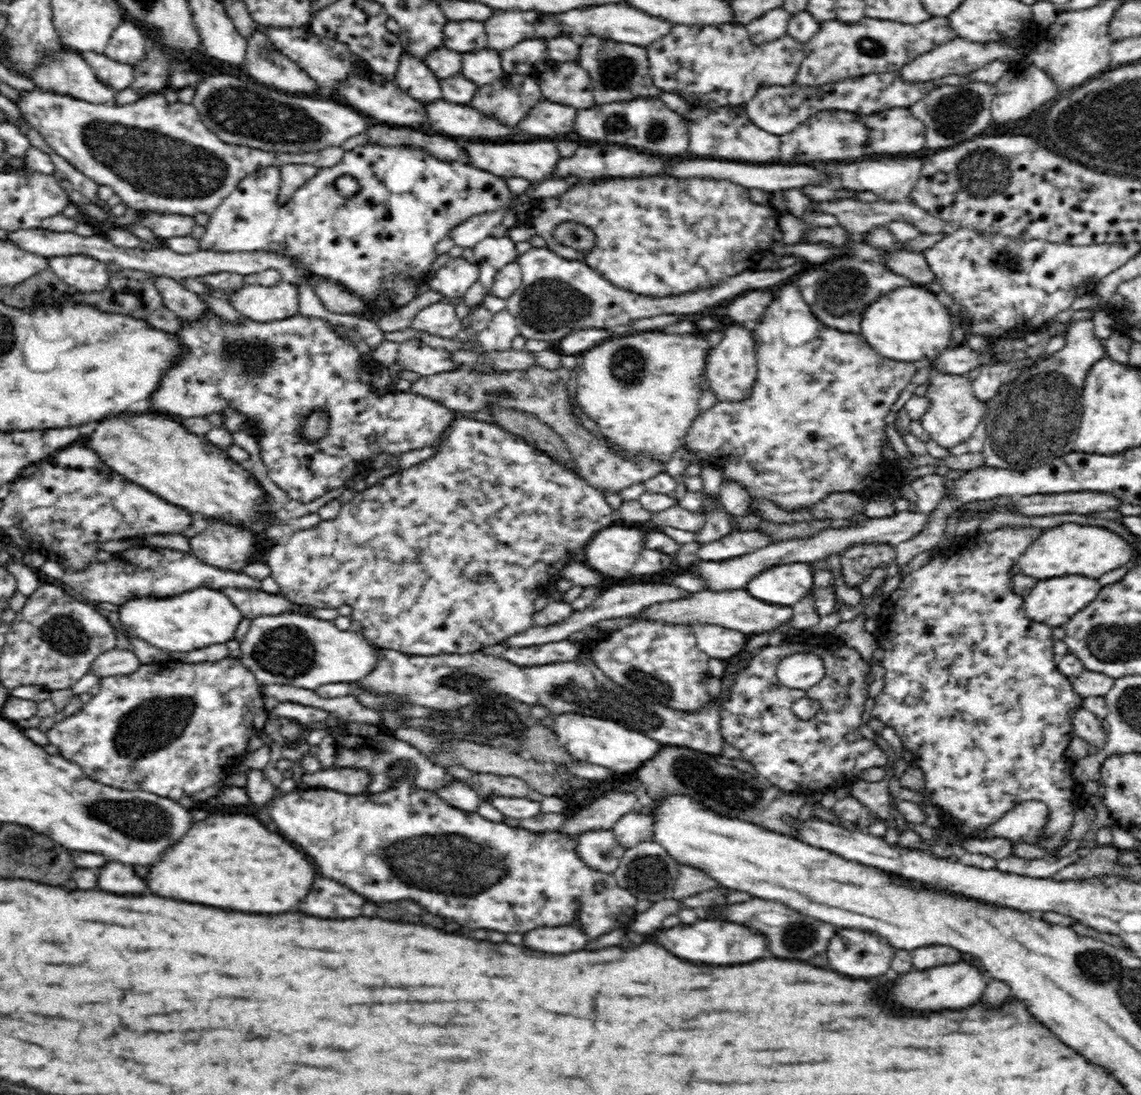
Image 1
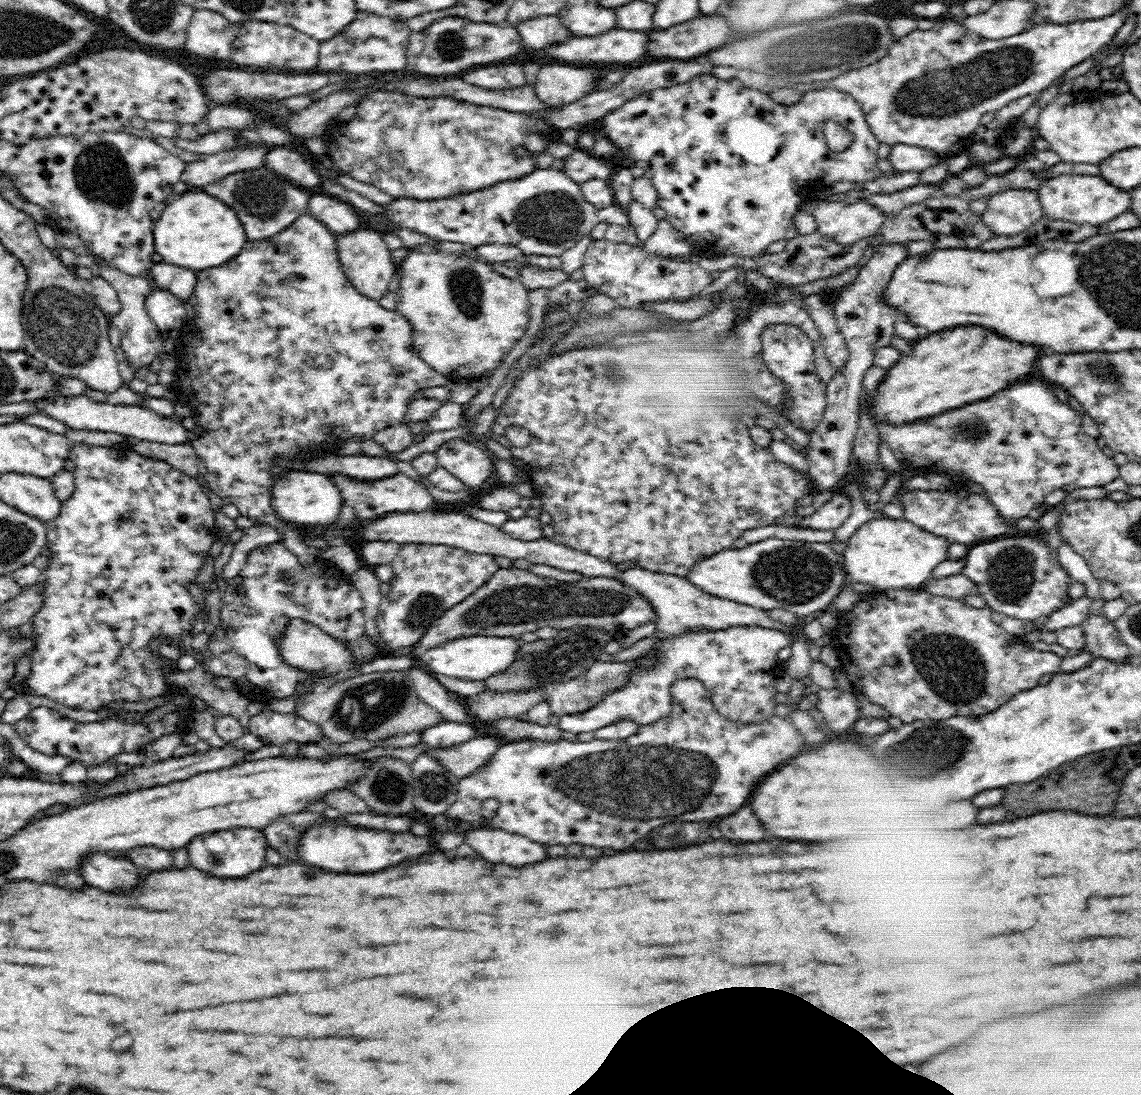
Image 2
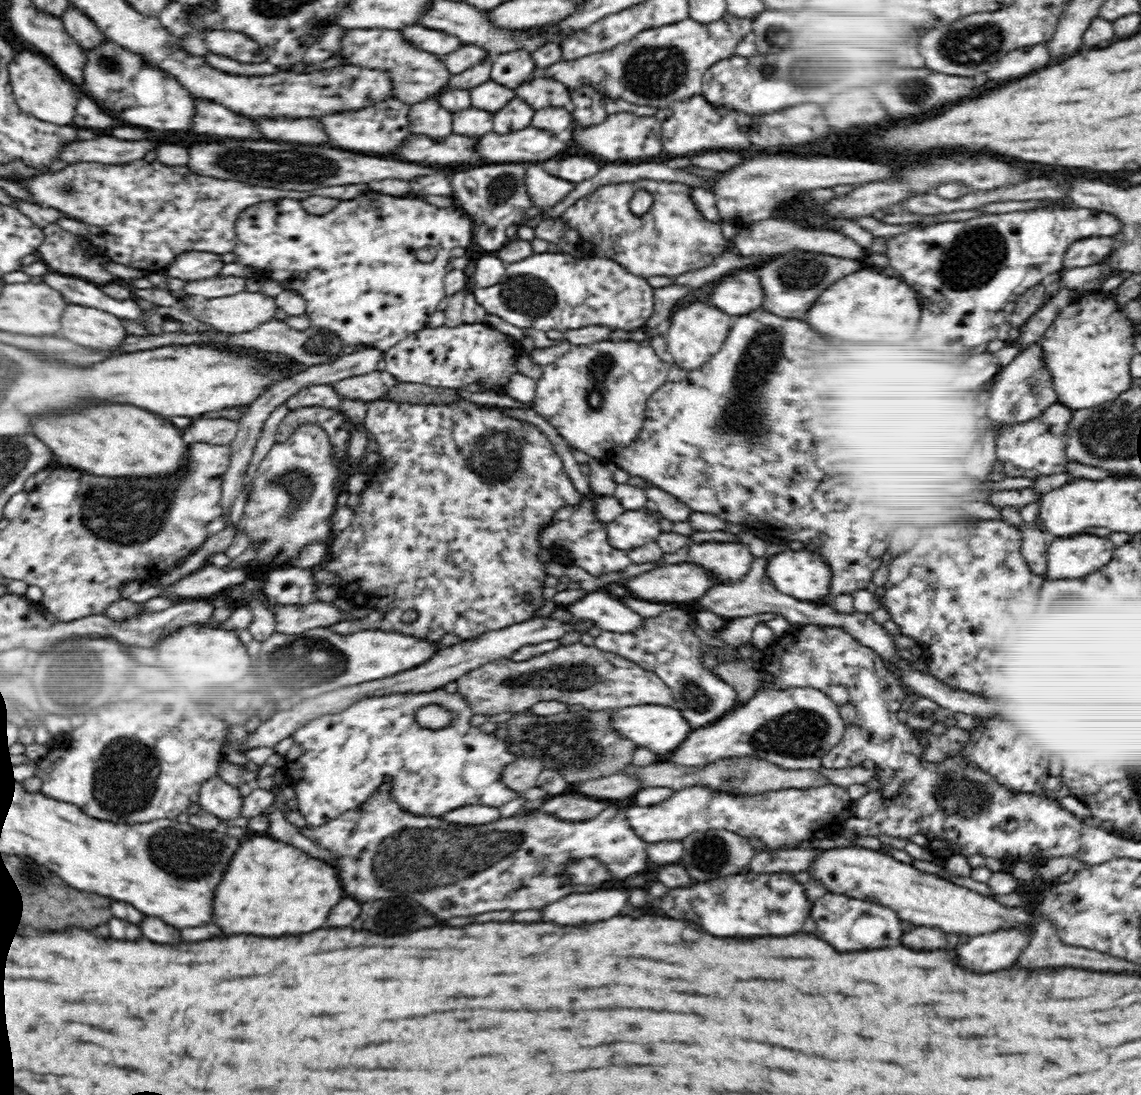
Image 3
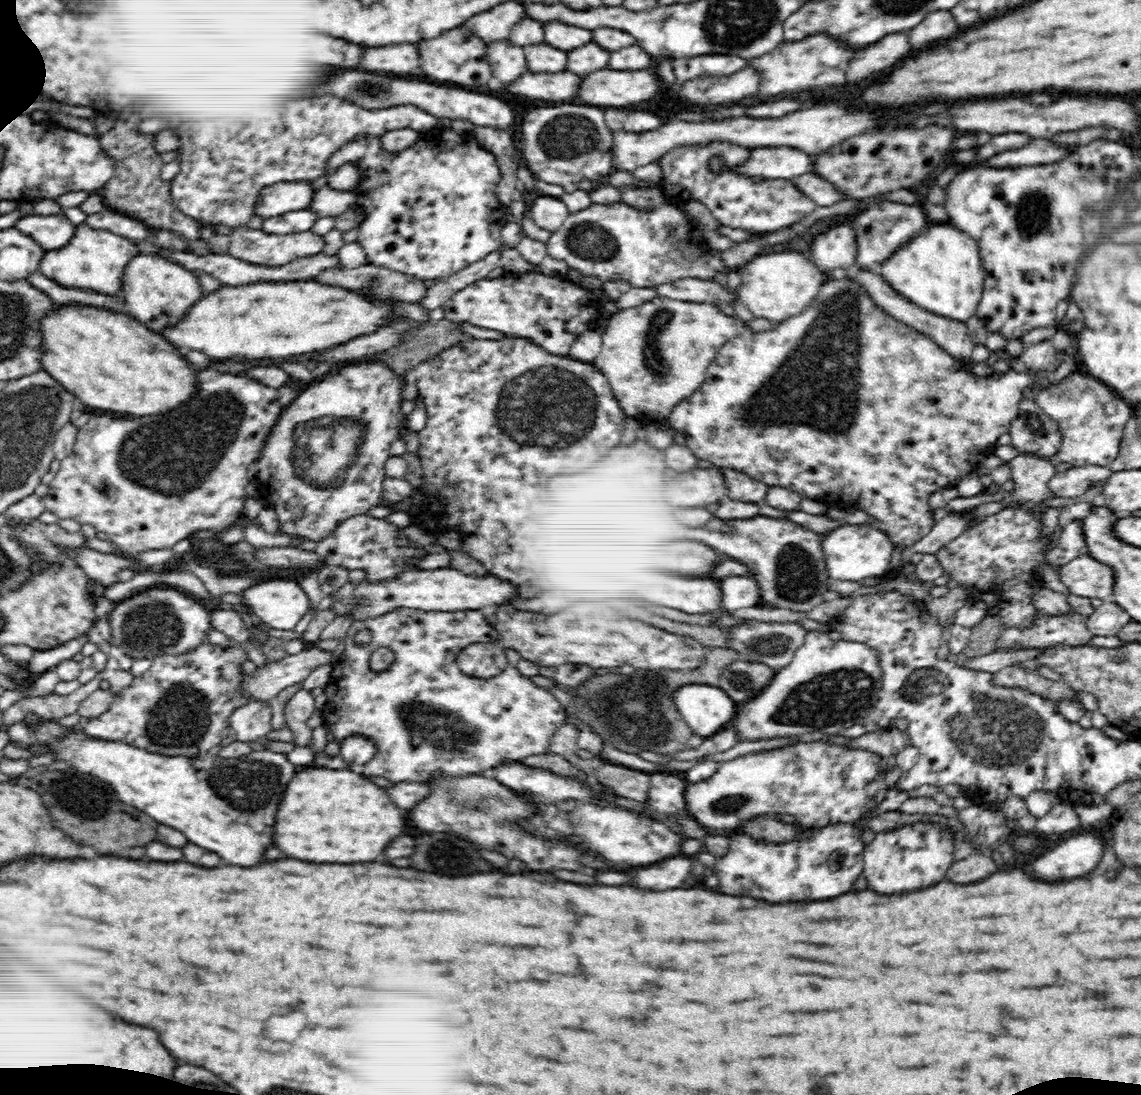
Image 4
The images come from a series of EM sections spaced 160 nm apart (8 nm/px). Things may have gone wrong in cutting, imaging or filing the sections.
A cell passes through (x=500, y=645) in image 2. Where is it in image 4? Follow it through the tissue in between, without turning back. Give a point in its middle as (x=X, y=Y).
(x=704, y=708)

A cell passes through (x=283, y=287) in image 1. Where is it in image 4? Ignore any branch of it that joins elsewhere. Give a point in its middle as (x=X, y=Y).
(x=280, y=250)

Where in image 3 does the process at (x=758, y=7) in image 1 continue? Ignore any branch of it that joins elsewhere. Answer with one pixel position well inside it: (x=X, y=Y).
(x=669, y=7)

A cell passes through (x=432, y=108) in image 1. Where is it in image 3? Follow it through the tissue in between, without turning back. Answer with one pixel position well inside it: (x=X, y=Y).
(x=528, y=144)

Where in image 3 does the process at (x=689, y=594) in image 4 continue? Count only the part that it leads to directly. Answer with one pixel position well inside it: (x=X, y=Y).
(x=606, y=613)

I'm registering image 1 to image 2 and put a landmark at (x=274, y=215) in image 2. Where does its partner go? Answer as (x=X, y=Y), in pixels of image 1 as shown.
(x=829, y=303)

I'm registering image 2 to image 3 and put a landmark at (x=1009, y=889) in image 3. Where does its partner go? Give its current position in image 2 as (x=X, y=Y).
(x=66, y=792)

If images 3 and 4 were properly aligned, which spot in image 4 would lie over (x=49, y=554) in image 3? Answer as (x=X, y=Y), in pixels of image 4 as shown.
(x=96, y=504)

